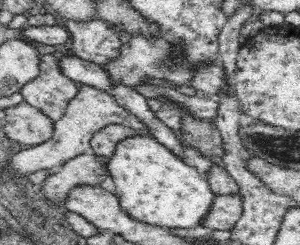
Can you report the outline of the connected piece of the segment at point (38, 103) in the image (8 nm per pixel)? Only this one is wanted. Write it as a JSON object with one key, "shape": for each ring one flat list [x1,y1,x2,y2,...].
{"shape":[[46,54,40,56,40,73,31,82,24,84,20,88,23,101,41,112,44,112,54,123,62,116,65,116,66,106,70,100,78,93,77,84,75,81,67,78,59,68,60,56]]}

